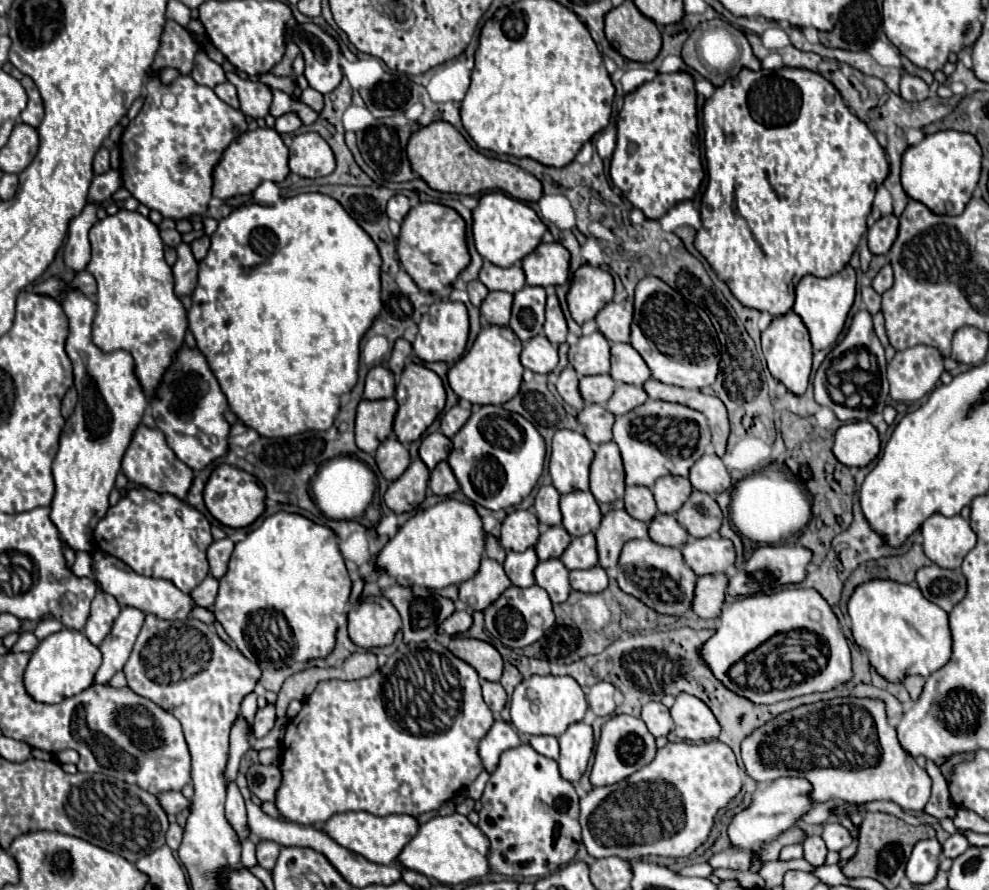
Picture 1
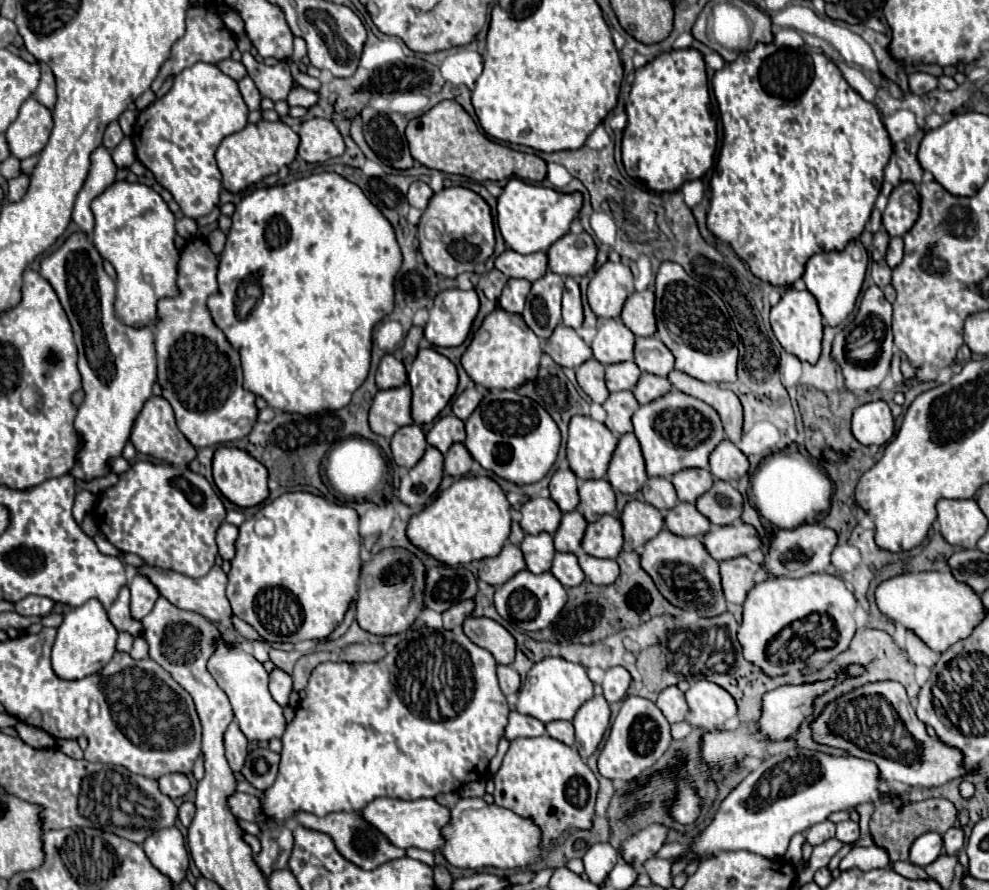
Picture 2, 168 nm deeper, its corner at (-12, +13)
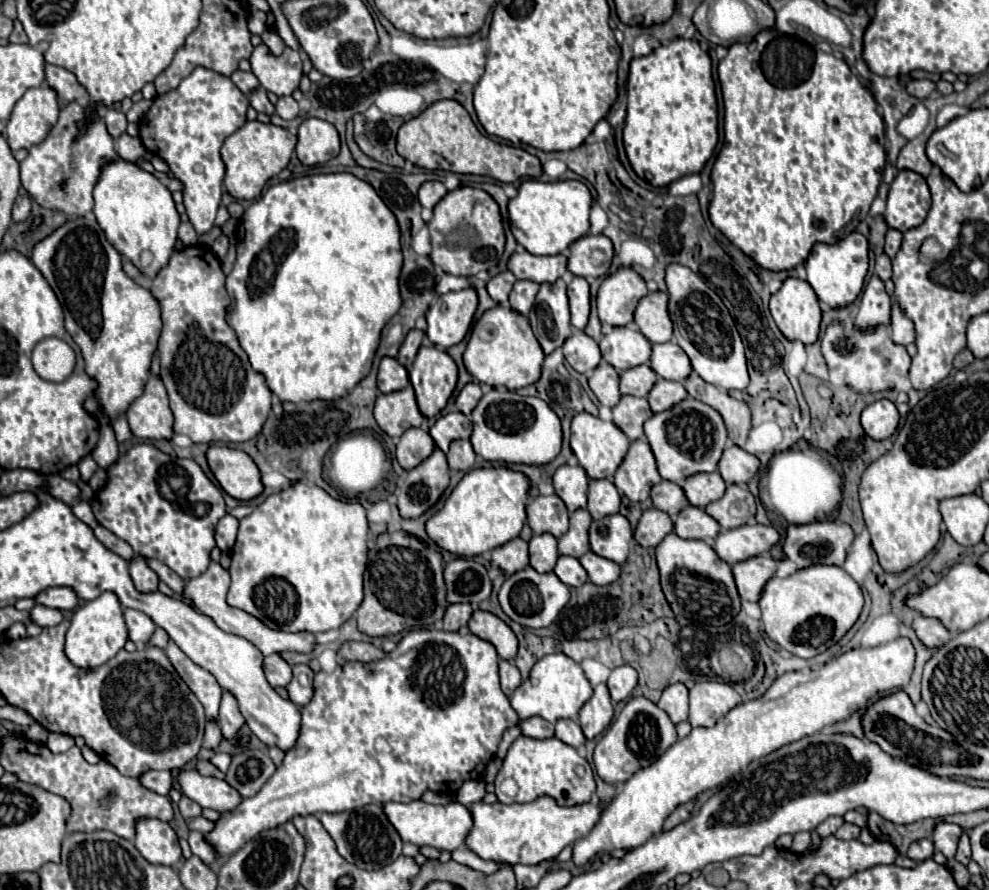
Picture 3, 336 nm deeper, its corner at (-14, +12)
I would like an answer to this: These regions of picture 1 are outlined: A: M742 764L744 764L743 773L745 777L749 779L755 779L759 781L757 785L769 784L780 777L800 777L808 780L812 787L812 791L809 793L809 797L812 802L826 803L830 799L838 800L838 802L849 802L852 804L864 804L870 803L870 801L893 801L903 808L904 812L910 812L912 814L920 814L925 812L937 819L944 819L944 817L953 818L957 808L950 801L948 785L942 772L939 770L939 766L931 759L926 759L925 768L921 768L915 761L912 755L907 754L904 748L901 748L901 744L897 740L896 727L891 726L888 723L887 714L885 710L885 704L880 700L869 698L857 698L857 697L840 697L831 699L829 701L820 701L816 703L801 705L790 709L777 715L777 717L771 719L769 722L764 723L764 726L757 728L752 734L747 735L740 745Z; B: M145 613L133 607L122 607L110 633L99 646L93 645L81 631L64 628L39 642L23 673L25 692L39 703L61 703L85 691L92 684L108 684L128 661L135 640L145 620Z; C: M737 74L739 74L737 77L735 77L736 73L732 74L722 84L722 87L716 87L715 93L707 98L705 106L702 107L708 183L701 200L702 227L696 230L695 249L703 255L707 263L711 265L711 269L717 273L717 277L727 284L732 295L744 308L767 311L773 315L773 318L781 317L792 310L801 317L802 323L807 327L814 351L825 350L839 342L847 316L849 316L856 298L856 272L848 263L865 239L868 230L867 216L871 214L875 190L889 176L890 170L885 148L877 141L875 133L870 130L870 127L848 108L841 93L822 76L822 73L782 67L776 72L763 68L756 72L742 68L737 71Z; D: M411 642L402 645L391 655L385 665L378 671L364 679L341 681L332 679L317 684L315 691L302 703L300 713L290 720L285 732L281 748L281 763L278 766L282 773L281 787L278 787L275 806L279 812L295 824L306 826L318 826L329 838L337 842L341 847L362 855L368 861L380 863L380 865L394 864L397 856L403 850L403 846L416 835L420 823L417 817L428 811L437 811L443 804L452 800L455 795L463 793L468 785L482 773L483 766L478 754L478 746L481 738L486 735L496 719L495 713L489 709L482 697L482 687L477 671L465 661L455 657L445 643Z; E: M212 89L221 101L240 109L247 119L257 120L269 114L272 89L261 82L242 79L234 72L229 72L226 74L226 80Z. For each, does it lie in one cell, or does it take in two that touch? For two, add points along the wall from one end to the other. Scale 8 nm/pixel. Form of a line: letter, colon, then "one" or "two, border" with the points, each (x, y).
A: two, border (925, 768), (924, 770), (931, 780), (931, 793), (924, 806), (924, 811)
B: two, border (98, 646), (101, 662), (94, 673), (93, 683)
C: two, border (847, 263), (841, 270), (829, 276), (820, 277), (806, 274), (795, 286), (792, 309)
D: two, border (416, 818), (403, 813), (379, 816), (367, 810), (346, 810), (333, 814), (319, 827)
E: two, border (226, 80), (236, 90), (239, 108)

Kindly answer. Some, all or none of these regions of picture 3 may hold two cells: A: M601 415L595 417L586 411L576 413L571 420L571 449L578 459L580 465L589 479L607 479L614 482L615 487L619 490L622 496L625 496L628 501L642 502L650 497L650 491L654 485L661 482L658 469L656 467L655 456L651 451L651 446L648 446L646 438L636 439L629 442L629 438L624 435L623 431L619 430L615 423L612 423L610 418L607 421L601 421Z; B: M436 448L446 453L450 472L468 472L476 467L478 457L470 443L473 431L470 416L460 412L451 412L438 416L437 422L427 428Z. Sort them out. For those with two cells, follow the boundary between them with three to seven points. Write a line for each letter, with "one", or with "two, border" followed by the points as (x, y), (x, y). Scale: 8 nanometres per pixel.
A: two, border (630, 442), (628, 449), (613, 474), (614, 481)
B: two, border (469, 440), (467, 438), (456, 439), (449, 445), (446, 454)

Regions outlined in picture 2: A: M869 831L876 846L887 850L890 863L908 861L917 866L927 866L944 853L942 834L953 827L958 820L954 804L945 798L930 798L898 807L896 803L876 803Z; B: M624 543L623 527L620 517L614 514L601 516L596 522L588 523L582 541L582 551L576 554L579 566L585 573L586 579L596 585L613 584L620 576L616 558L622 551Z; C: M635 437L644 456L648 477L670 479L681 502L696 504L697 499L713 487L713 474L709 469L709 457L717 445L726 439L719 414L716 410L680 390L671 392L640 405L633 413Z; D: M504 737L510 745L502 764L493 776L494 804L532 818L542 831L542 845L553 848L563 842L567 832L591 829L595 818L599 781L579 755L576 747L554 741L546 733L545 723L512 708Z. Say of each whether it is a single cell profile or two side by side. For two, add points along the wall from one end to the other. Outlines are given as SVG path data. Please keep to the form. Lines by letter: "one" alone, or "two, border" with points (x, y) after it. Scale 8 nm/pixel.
A: two, border (941, 835), (935, 831), (922, 833), (910, 845), (908, 860)
B: two, border (582, 551), (596, 557), (615, 559)
C: two, border (707, 469), (681, 469), (669, 478)
D: two, border (546, 733), (537, 736), (515, 737), (510, 740)

